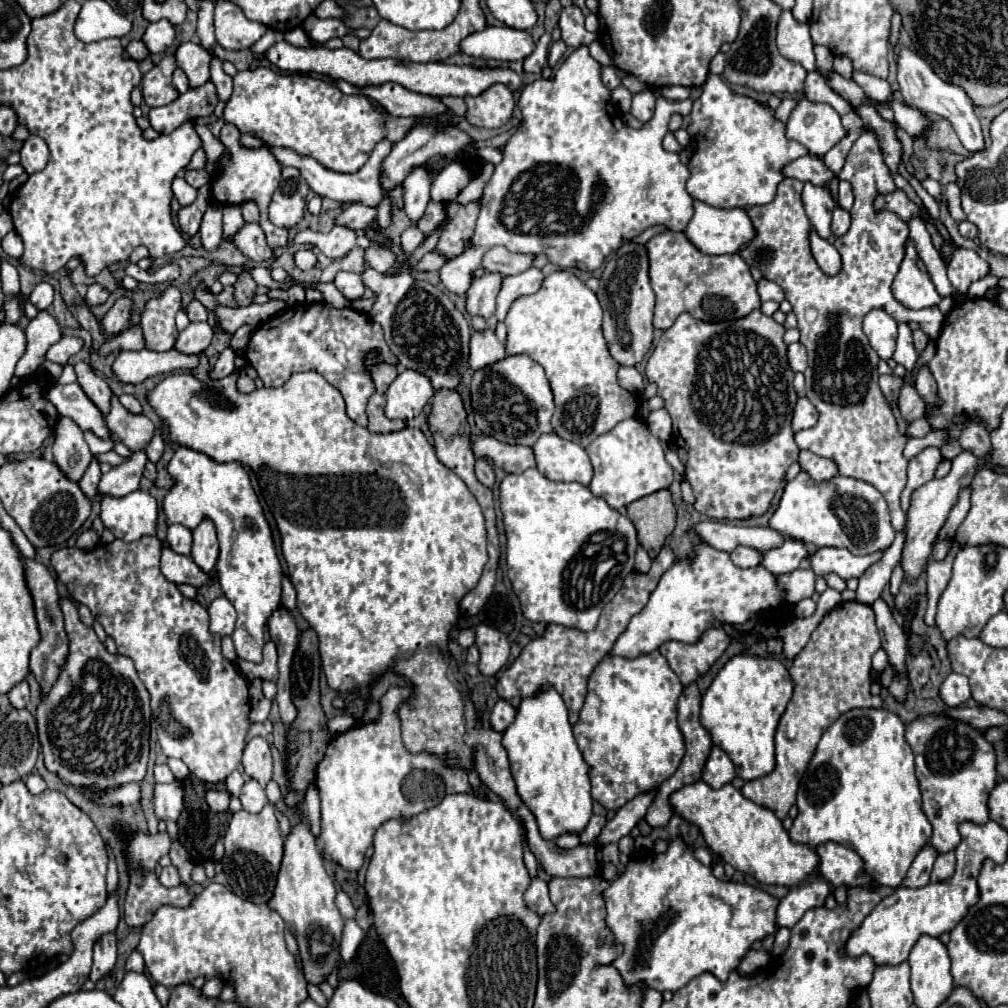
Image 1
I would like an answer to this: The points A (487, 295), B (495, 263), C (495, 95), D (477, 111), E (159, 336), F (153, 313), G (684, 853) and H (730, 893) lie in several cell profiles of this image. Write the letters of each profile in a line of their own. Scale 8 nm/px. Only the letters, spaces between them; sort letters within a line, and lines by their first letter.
A
B
C D
E F
G H

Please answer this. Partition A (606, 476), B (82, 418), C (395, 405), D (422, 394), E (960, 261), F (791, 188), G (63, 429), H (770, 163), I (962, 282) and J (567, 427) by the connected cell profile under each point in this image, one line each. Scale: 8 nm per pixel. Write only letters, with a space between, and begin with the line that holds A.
A
B
C D
E I
F
G
H
J

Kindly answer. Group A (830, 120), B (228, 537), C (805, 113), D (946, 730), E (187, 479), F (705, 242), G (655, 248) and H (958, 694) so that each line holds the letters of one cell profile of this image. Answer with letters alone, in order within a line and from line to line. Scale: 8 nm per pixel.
A C
B E
D
F
G
H

